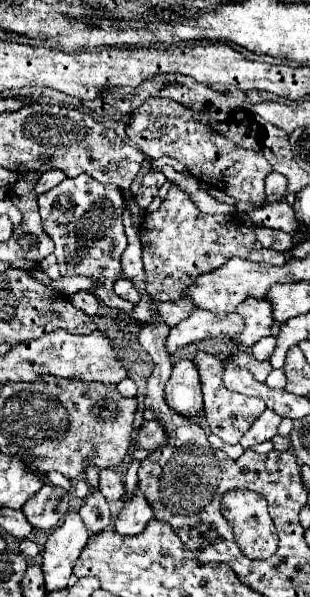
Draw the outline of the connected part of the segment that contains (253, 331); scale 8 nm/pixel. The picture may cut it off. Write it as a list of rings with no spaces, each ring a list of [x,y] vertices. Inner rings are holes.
[[[247,298],[237,306],[237,314],[245,318],[245,330],[235,338],[225,338],[225,342],[247,348],[263,336],[271,334],[271,326],[275,324],[275,320],[271,320],[271,302],[267,302],[265,298]]]

